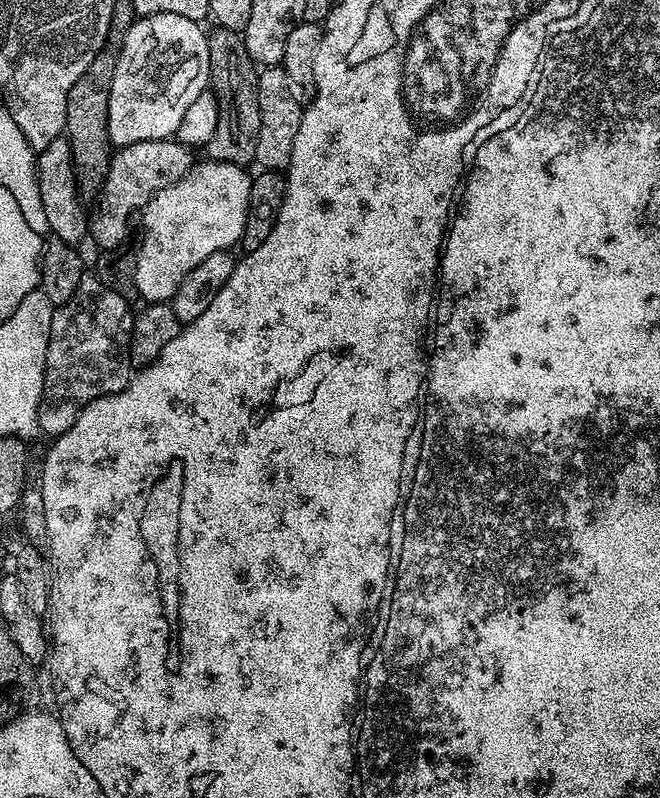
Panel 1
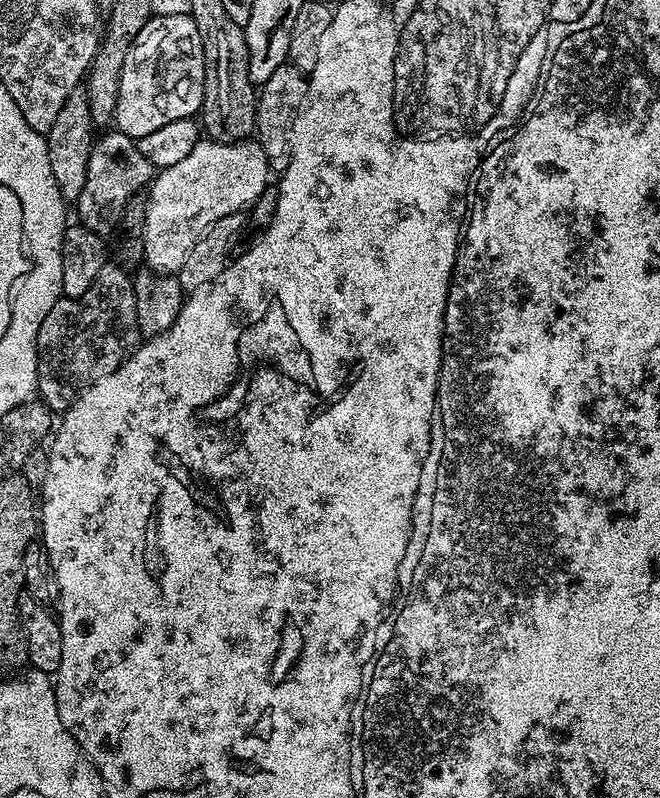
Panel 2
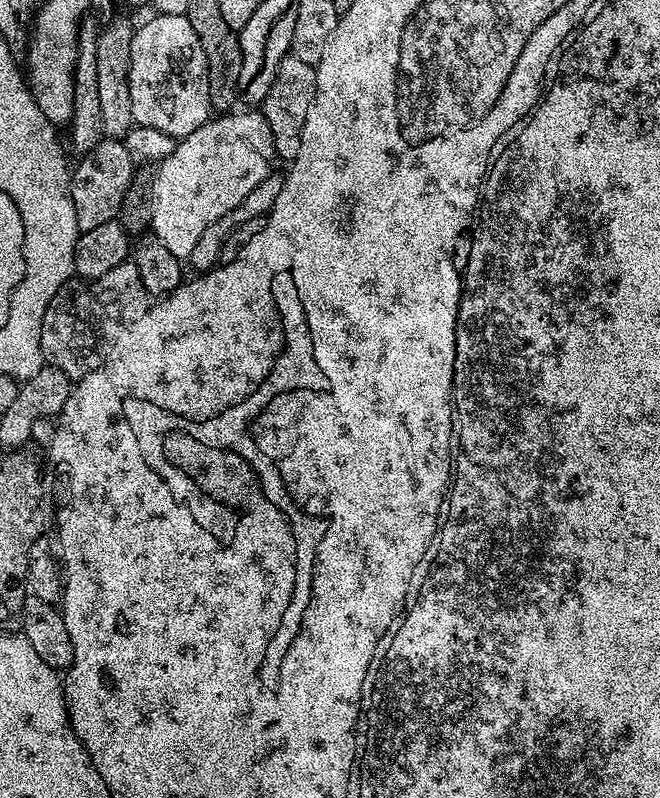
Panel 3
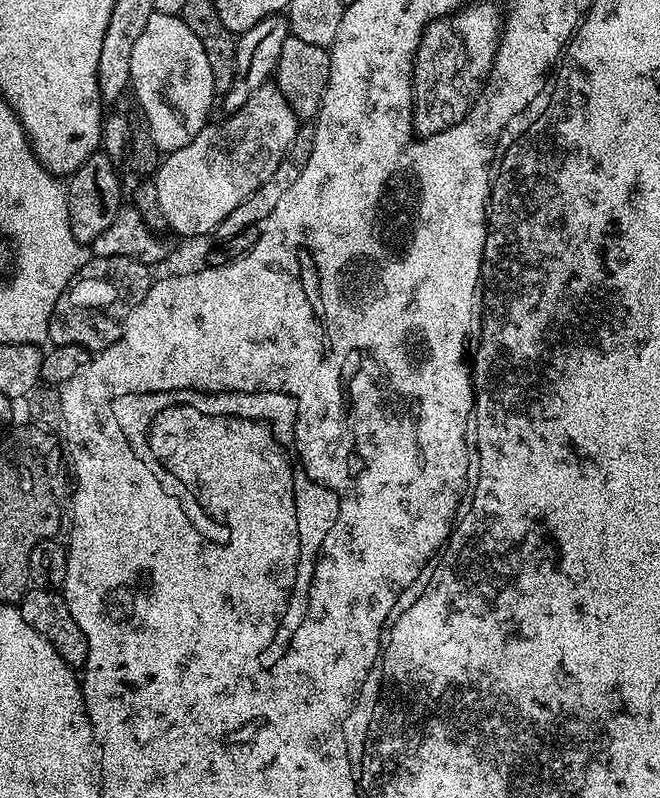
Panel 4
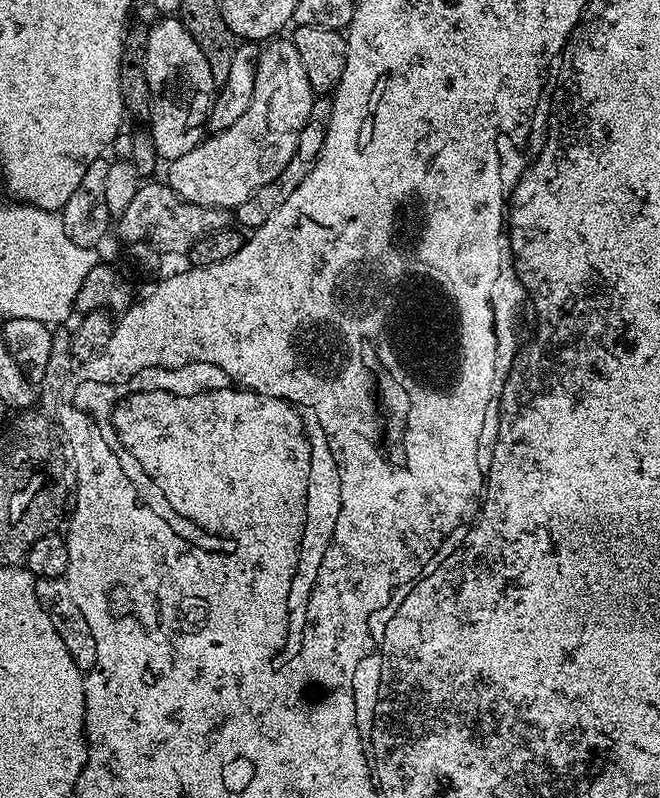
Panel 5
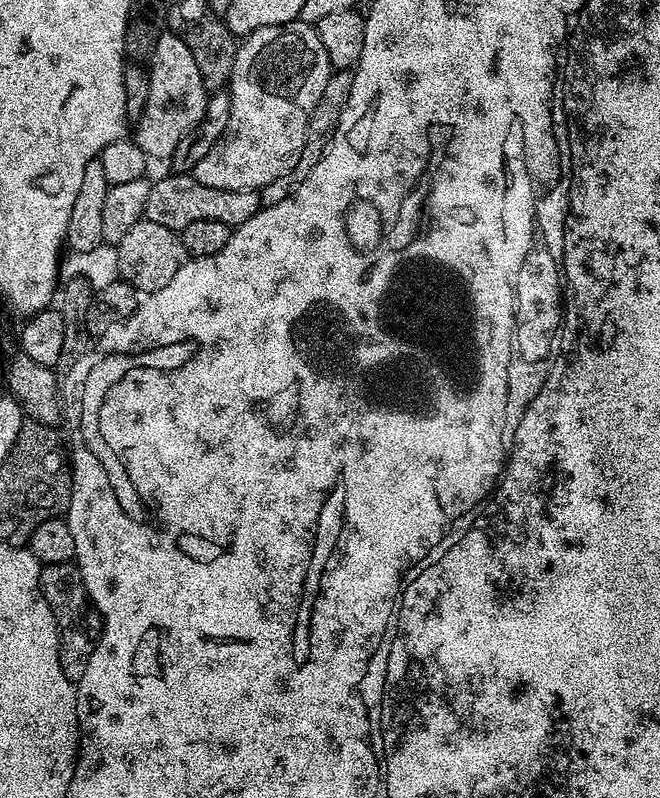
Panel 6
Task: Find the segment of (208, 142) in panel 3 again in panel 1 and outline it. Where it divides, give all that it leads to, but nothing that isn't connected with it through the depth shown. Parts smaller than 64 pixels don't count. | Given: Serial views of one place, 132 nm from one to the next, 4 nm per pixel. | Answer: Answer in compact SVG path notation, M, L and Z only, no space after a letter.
M205 159L204 164L200 162L193 163L192 169L184 175L181 180L163 188L154 194L154 198L150 198L150 202L142 210L144 216L144 237L140 240L140 248L136 252L136 290L135 295L141 296L144 302L148 304L163 304L171 301L173 294L182 286L182 282L190 274L190 270L194 270L194 266L198 266L202 262L206 262L206 258L210 258L210 254L215 252L226 252L235 249L235 244L241 243L244 235L244 227L246 226L246 210L248 209L248 199L250 198L250 186L252 185L252 176L249 175L241 165L231 164L230 162L218 162L217 160Z

